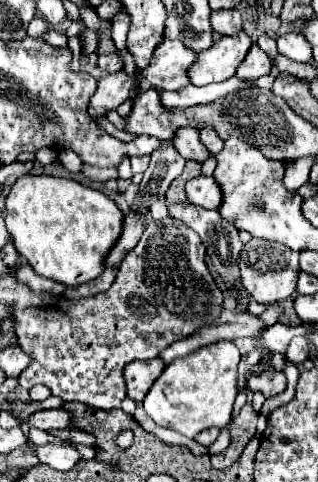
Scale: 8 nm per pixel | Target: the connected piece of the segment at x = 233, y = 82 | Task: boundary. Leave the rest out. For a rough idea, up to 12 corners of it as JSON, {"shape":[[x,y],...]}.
{"shape":[[237,76],[179,92],[161,90],[169,108],[211,104],[221,96],[253,88],[253,80]]}

